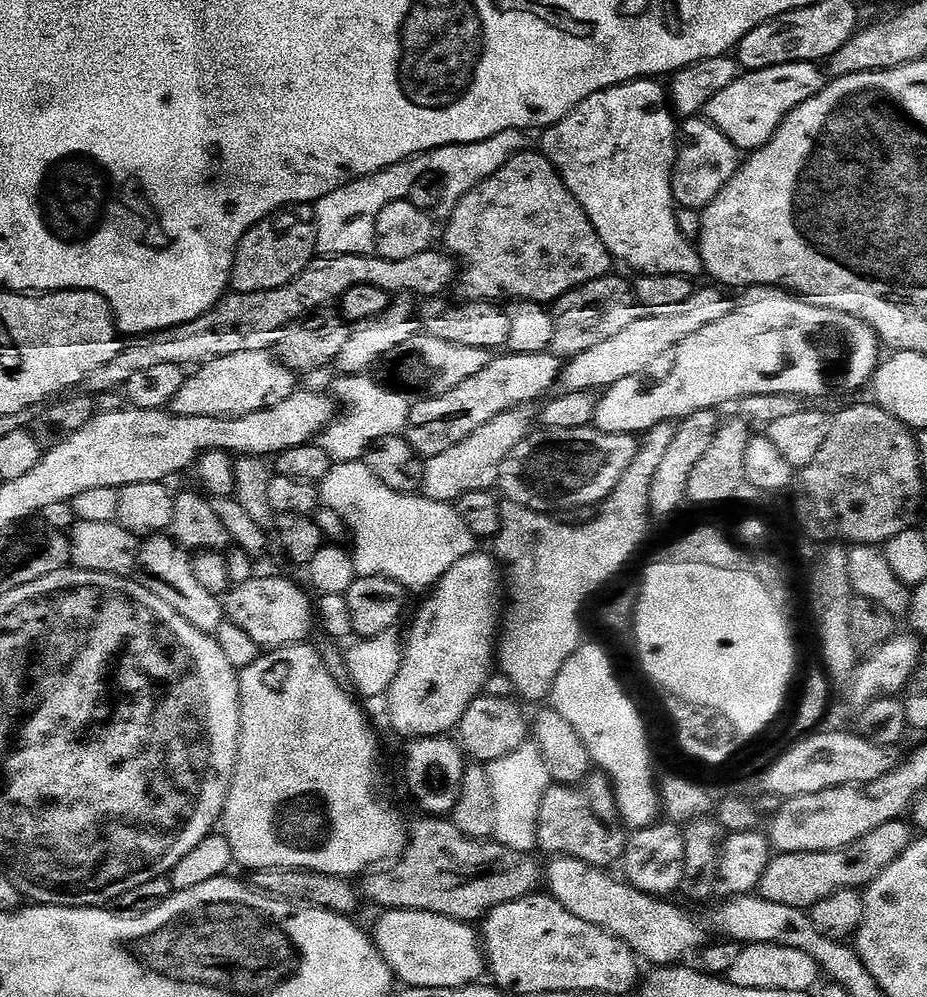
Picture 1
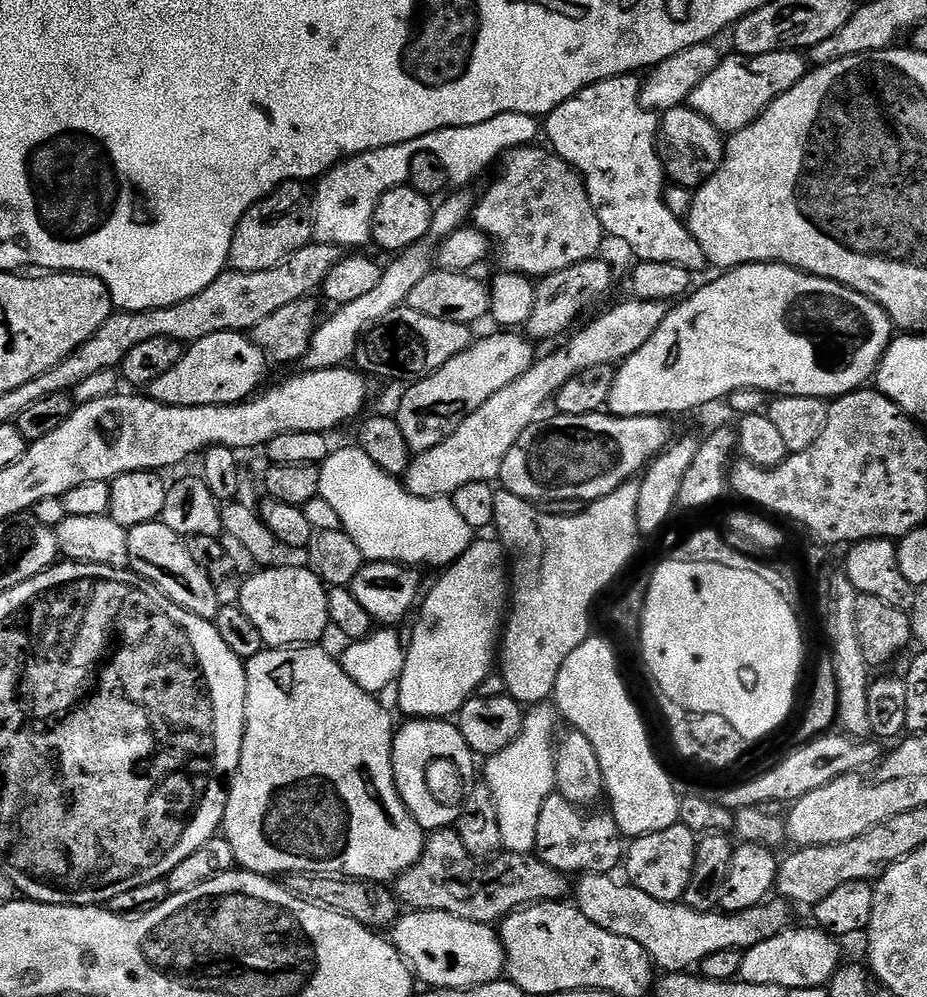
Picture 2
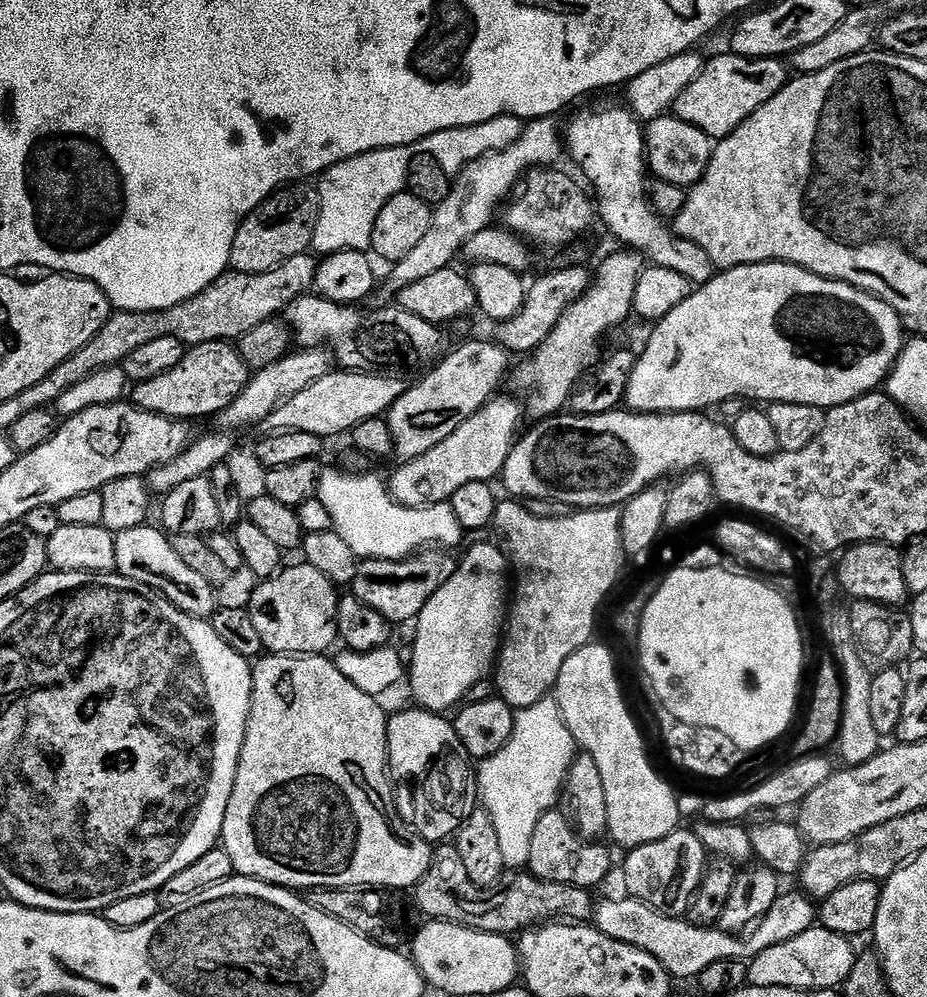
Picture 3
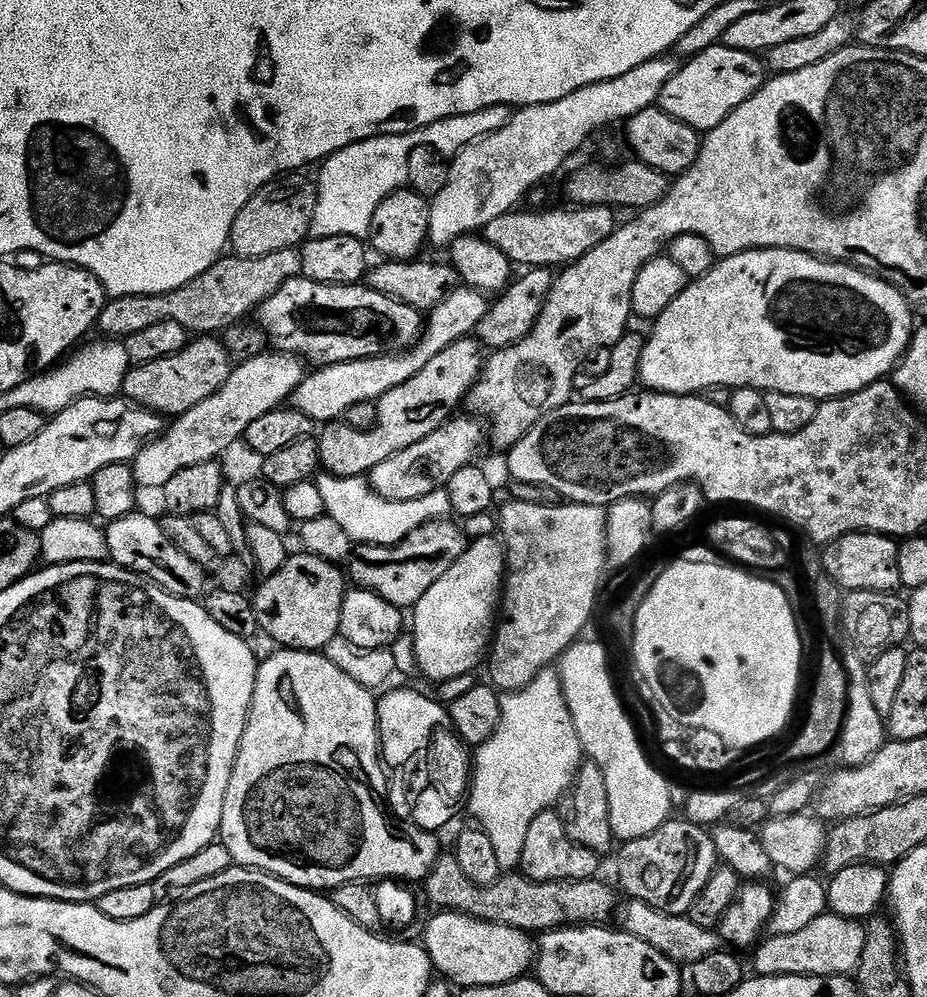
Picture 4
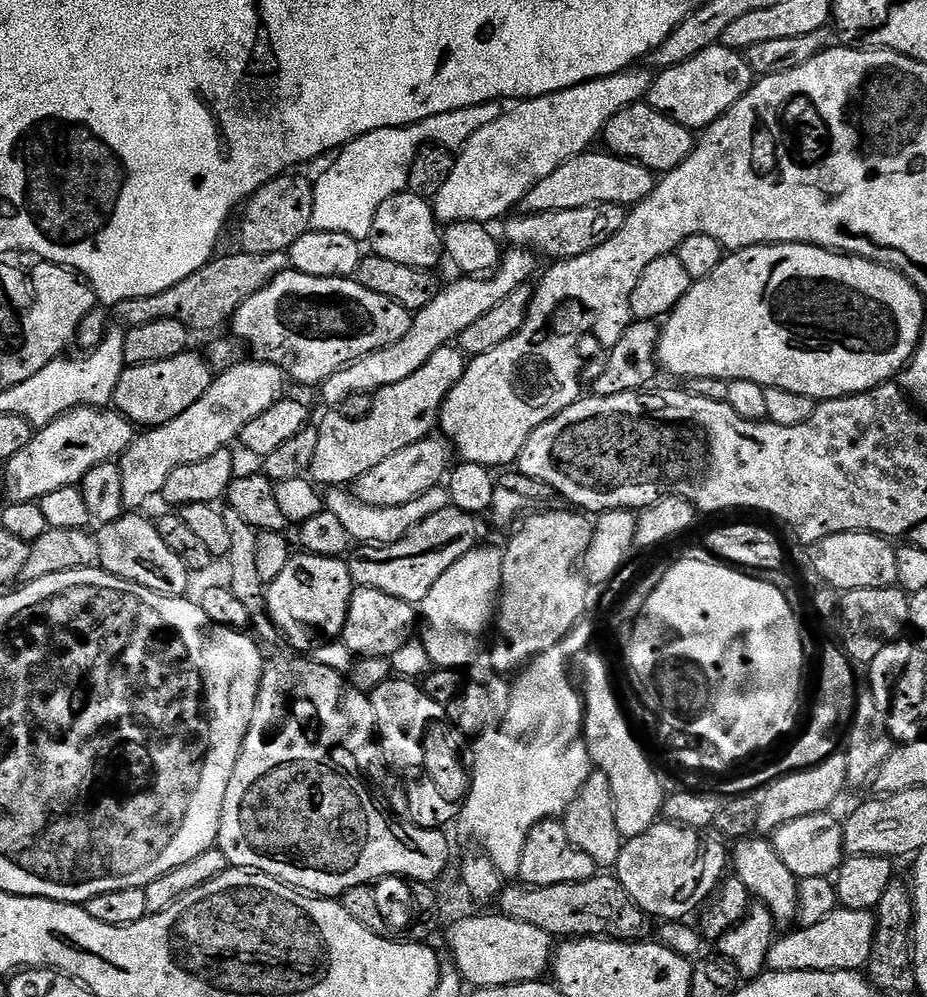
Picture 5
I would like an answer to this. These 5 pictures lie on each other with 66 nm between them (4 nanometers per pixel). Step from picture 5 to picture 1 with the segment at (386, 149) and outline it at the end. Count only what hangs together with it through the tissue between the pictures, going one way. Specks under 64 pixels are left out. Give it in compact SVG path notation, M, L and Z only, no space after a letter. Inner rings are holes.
M383 175L352 178L330 194L315 201L316 247L325 256L367 256L376 247L374 226L380 211L390 199L388 184Z

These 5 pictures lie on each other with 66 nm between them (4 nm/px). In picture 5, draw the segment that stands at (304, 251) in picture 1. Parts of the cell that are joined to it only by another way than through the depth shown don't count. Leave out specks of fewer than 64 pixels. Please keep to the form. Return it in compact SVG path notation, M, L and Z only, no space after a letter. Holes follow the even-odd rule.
M300 174L277 176L269 184L263 184L243 209L244 221L240 224L240 244L249 256L275 256L287 250L302 234L312 228L314 214L314 184L303 180Z

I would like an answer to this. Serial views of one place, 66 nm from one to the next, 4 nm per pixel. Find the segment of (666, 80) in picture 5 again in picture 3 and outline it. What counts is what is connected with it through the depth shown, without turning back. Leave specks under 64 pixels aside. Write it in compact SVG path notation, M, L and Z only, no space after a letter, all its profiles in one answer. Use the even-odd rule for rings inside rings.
M716 56L705 63L702 74L694 78L676 99L674 115L682 122L698 126L713 141L729 136L754 110L758 110L790 79L789 69L780 58L753 58L751 56Z

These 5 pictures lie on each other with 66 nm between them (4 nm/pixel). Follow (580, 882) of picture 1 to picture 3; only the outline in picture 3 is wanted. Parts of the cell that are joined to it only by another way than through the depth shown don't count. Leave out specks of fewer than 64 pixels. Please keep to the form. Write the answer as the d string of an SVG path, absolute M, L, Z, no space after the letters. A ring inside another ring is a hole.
M781 891L779 898L764 914L741 932L726 932L719 926L693 924L687 918L669 916L667 912L659 912L646 902L623 898L624 900L604 900L595 905L594 924L602 934L614 938L618 942L626 942L630 946L638 946L638 950L646 950L677 981L699 978L702 970L714 962L723 960L749 961L762 950L776 946L778 942L788 942L798 934L806 934L818 920L818 908L812 897L805 896L803 891Z

